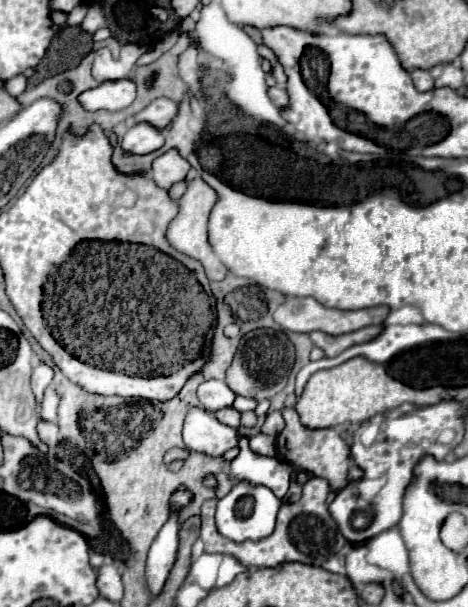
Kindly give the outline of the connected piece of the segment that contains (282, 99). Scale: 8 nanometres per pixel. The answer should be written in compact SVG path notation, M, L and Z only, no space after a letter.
M272 86L272 88L268 90L268 94L270 94L270 100L272 100L278 108L284 108L284 106L288 104L288 94L286 94L286 90L284 90L284 88Z

